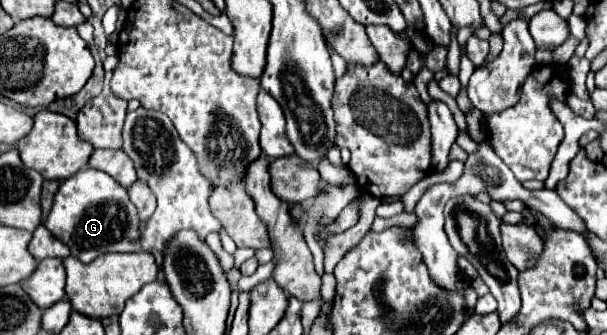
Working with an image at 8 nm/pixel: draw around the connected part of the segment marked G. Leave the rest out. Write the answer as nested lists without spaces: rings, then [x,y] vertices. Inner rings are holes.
[[[83,169],[63,181],[55,193],[51,213],[45,221],[45,227],[71,249],[71,255],[81,263],[91,263],[95,257],[119,251],[131,253],[141,251],[139,245],[139,225],[137,211],[129,201],[127,189],[117,185],[113,177],[97,169]]]

